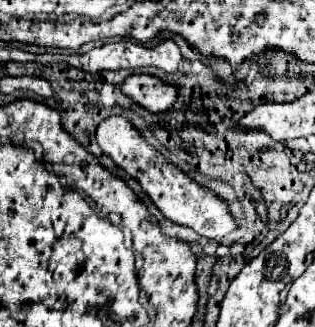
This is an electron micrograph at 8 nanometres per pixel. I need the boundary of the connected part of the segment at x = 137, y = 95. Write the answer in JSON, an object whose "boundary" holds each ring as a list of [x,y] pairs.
{"boundary":[[[129,75],[123,85],[123,93],[127,93],[135,103],[145,107],[151,113],[163,113],[173,107],[179,97],[179,87],[171,83],[163,83],[155,75]]]}

